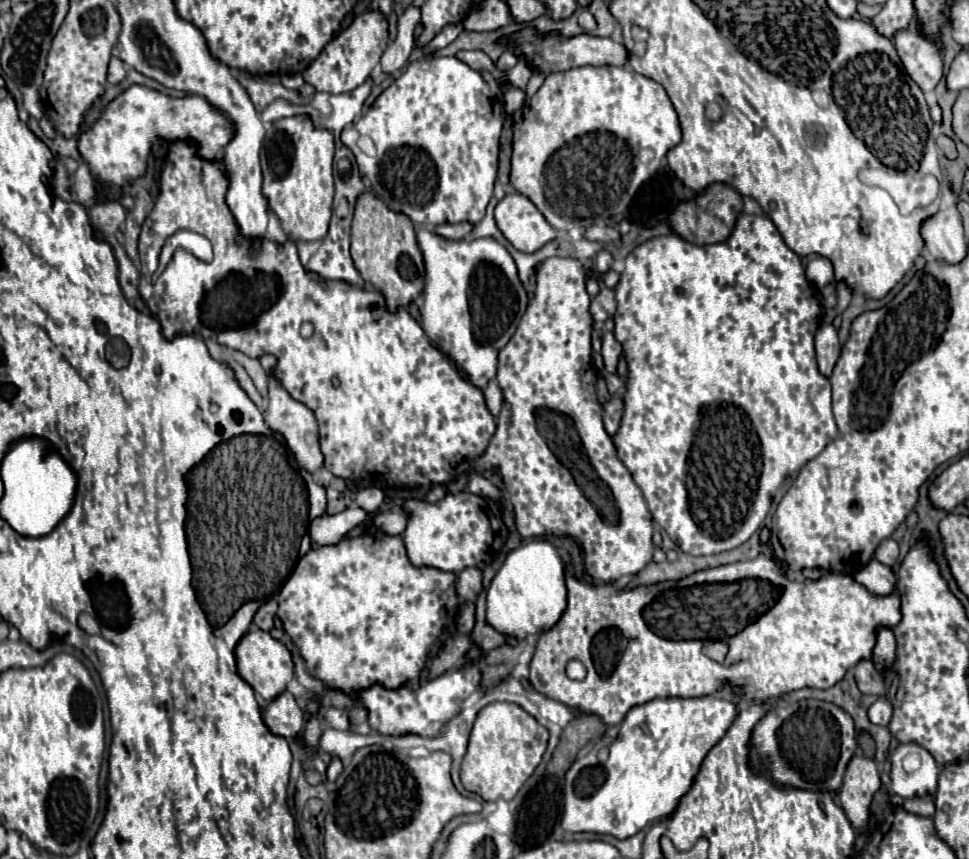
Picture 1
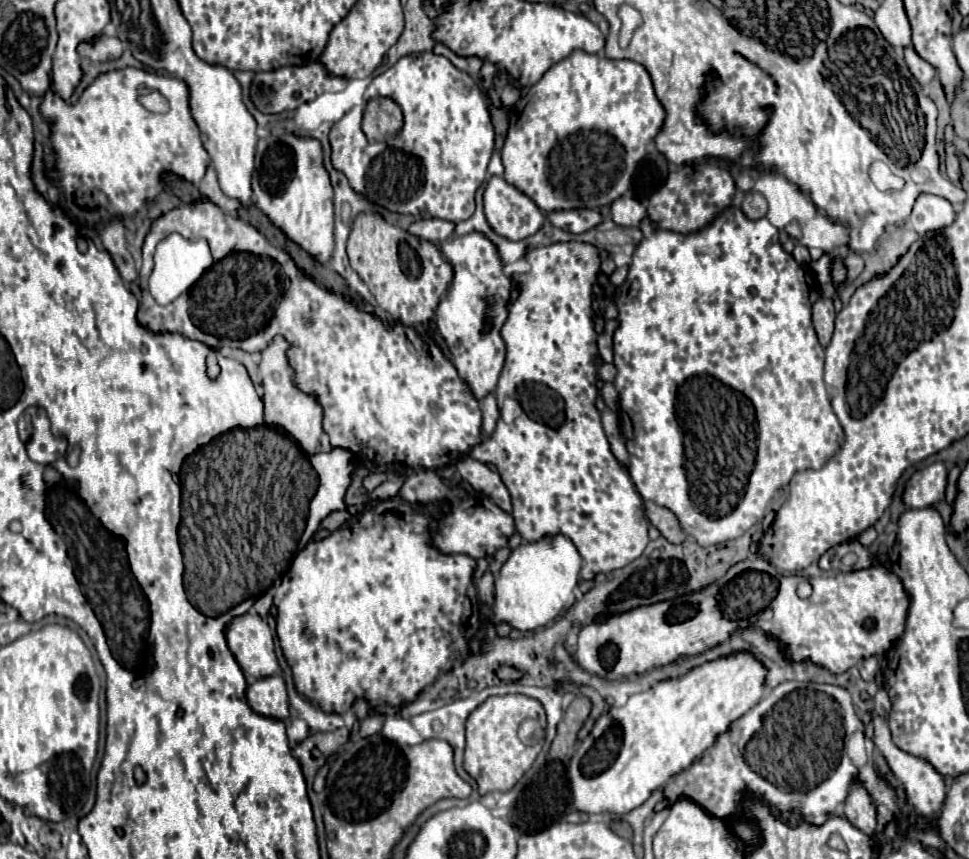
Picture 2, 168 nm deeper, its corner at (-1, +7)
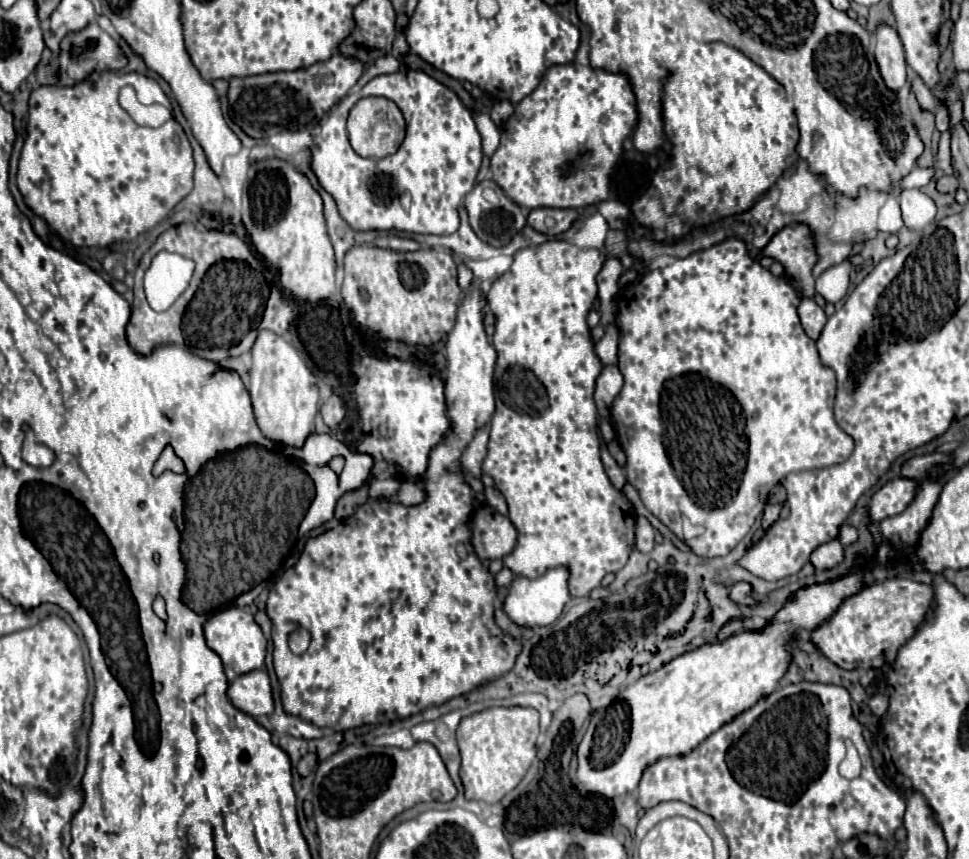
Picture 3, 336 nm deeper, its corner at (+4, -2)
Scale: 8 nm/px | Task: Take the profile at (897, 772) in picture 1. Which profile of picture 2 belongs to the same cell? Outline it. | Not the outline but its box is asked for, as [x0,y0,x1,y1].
[874,731,946,819]

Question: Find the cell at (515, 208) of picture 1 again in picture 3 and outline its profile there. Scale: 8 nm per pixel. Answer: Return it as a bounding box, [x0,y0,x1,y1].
[465,180,527,246]

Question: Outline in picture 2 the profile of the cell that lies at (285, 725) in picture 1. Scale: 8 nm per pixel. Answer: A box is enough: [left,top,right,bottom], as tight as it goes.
[246,675,290,719]

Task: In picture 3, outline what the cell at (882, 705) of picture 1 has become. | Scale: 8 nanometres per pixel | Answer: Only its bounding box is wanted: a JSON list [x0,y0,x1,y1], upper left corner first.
[869,694,887,716]

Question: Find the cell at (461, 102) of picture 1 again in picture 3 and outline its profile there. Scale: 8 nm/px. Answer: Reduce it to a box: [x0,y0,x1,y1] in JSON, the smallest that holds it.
[311,66,483,234]

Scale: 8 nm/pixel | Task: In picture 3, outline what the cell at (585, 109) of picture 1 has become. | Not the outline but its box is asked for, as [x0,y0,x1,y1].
[491,62,639,210]

